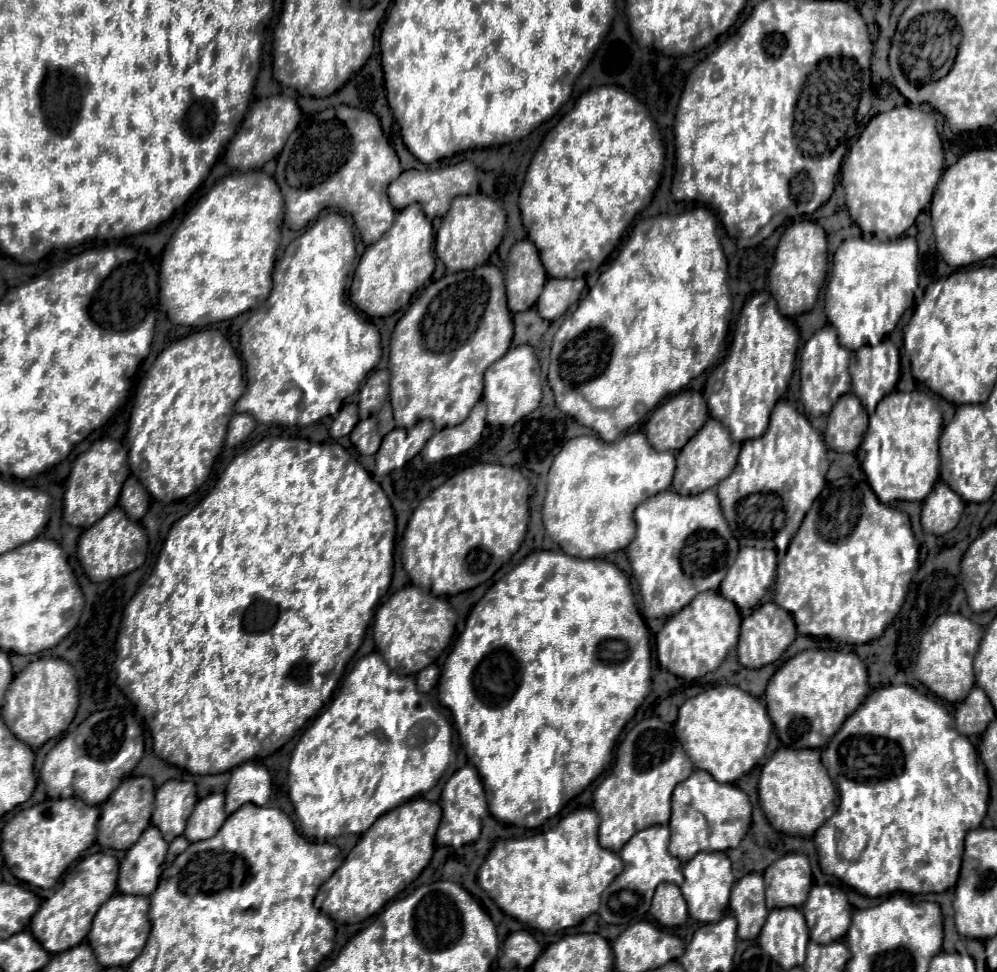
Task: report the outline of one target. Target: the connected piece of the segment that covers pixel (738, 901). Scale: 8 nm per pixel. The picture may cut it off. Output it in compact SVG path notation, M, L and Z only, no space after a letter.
M748 873L736 881L730 895L730 911L738 921L738 937L756 939L768 915L764 905L764 879L760 873Z

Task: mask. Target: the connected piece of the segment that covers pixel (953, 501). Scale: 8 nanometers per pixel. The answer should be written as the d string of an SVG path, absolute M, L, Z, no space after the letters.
M938 481L922 505L922 527L926 533L944 535L952 531L964 511L964 501L944 481Z

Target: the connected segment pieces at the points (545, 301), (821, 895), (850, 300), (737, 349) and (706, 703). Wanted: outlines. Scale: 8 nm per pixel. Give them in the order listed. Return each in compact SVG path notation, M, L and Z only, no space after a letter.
M548 279L536 303L540 317L548 321L562 317L568 311L568 307L580 299L584 287L584 279Z
M815 884L802 905L802 913L810 929L810 939L816 943L832 943L846 935L852 919L852 905L842 889Z
M852 237L842 241L838 251L834 253L832 261L832 277L826 287L824 295L824 311L828 321L838 331L838 341L844 349L854 351L862 345L878 345L888 333L894 331L898 319L912 303L912 291L918 287L918 246L914 237L900 237L900 239L880 241L878 239L865 240Z
M760 291L746 299L736 321L728 355L714 368L704 387L710 415L724 423L734 441L742 443L746 439L756 439L766 431L770 411L784 395L792 377L796 349L798 327L790 317L778 311L772 295Z
M714 685L690 697L678 713L676 737L698 769L708 771L718 783L734 783L748 773L768 747L772 721L764 703L734 685Z

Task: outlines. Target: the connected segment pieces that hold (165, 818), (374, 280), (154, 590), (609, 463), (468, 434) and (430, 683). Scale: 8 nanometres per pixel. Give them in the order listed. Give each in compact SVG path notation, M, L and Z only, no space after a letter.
M166 781L156 791L152 825L156 825L166 841L184 833L188 815L196 805L196 787L190 781Z
M414 203L404 211L396 213L394 225L382 235L380 241L370 245L352 279L350 299L358 309L370 317L388 317L404 307L410 297L432 277L434 271L434 233L430 219Z
M264 439L248 453L238 455L230 463L230 469L218 477L218 485L212 493L172 525L152 575L130 599L120 623L116 640L116 685L144 717L154 739L154 753L166 763L194 775L224 773L244 761L259 761L272 755L317 717L332 699L346 663L358 651L373 620L376 605L388 591L392 579L395 533L394 511L386 493L338 443L310 443L294 439L274 445L270 439Z
M642 431L626 433L612 443L606 443L596 435L582 435L570 439L568 443L562 445L548 472L548 483L546 483L548 493L542 505L542 521L546 535L552 541L556 541L564 553L580 559L608 555L628 547L628 543L634 539L636 533L636 523L634 523L636 505L660 491L670 489L674 467L676 467L674 453L654 451L648 445L646 435Z
M480 401L470 411L470 415L464 423L436 431L432 435L432 441L428 439L428 443L420 455L426 463L436 463L446 457L460 455L460 453L472 449L480 441L484 427L486 427L486 407Z
M430 665L430 667L426 667L424 671L420 671L420 673L416 675L416 685L418 685L418 689L420 689L422 693L430 693L432 687L436 685L436 681L438 681L438 675L440 675L440 671L438 671L436 665Z

